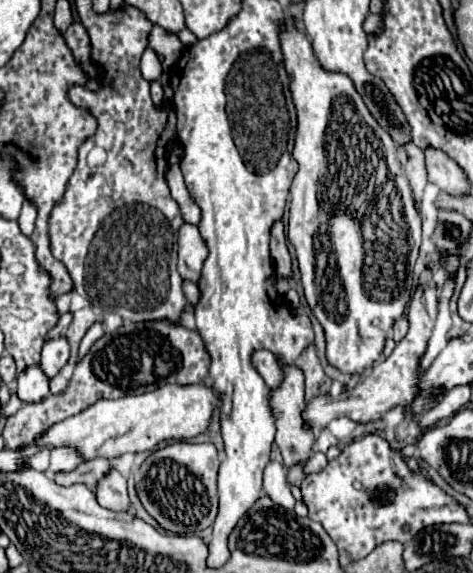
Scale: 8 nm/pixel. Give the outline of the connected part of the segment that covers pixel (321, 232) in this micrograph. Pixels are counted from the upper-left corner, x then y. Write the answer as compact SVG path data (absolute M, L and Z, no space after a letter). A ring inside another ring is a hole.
M294 23L286 25L280 31L280 43L282 43L282 53L284 53L284 65L290 77L290 91L292 91L292 99L294 105L298 109L298 131L296 131L296 145L294 145L294 159L298 161L300 169L292 181L290 187L290 225L288 225L288 239L296 249L296 257L298 257L298 265L300 265L300 273L302 273L302 285L304 285L304 295L306 301L312 309L312 313L316 315L316 319L320 321L320 325L324 327L326 333L326 359L330 365L334 365L336 369L340 369L342 373L362 373L368 365L372 365L384 349L384 341L386 341L386 333L392 327L392 323L402 317L406 303L410 301L412 295L412 285L414 285L414 265L418 259L418 249L420 249L420 235L422 235L422 221L420 215L414 207L414 199L410 193L410 185L408 179L402 171L400 159L396 155L396 143L392 141L392 137L378 125L378 121L370 115L368 107L364 105L364 99L358 95L352 79L344 73L334 73L334 71L326 71L316 55L314 55L314 47L306 35L306 31L300 31Z

